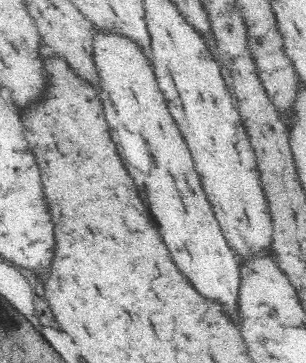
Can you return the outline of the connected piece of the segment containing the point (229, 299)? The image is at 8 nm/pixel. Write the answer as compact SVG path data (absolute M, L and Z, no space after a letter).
M95 36L95 70L101 78L101 100L103 100L103 112L109 124L111 138L117 146L117 152L129 170L131 178L135 180L139 188L139 196L143 196L145 204L149 206L149 212L153 214L159 234L165 242L165 246L171 252L173 262L177 264L179 272L189 278L189 282L195 286L195 290L215 302L221 302L223 310L237 320L237 294L241 286L240 262L235 252L227 246L227 241L221 234L219 222L215 218L210 200L200 183L200 176L197 174L191 151L182 137L176 122L169 112L167 102L161 93L152 62L143 51L139 50L131 40L119 38L119 36Z

